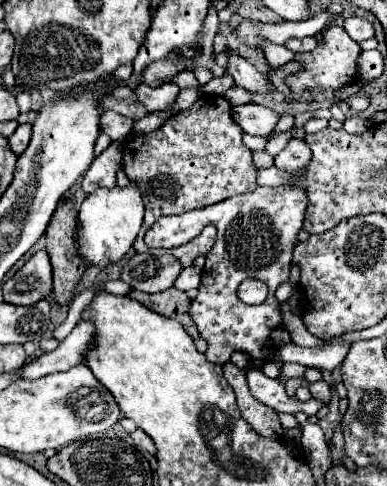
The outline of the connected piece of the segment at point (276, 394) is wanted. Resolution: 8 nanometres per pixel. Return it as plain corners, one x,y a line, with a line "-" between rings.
248,370
246,378
248,378
248,386
250,386
252,396
258,402
270,406
276,412
288,412
288,414
306,412
306,414
316,414
322,408
322,404
318,400
314,400
314,398
310,398
306,402
288,398
284,386
276,378
264,376
262,370

